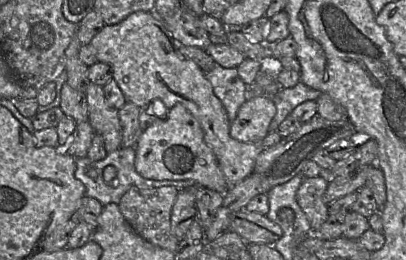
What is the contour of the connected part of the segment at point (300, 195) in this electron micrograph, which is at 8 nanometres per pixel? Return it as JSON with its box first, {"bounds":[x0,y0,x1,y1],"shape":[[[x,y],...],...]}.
{"bounds":[296,177,329,233],"shape":[[[324,177],[304,178],[296,194],[296,200],[306,214],[311,228],[316,233],[329,214],[325,192],[329,181]]]}

